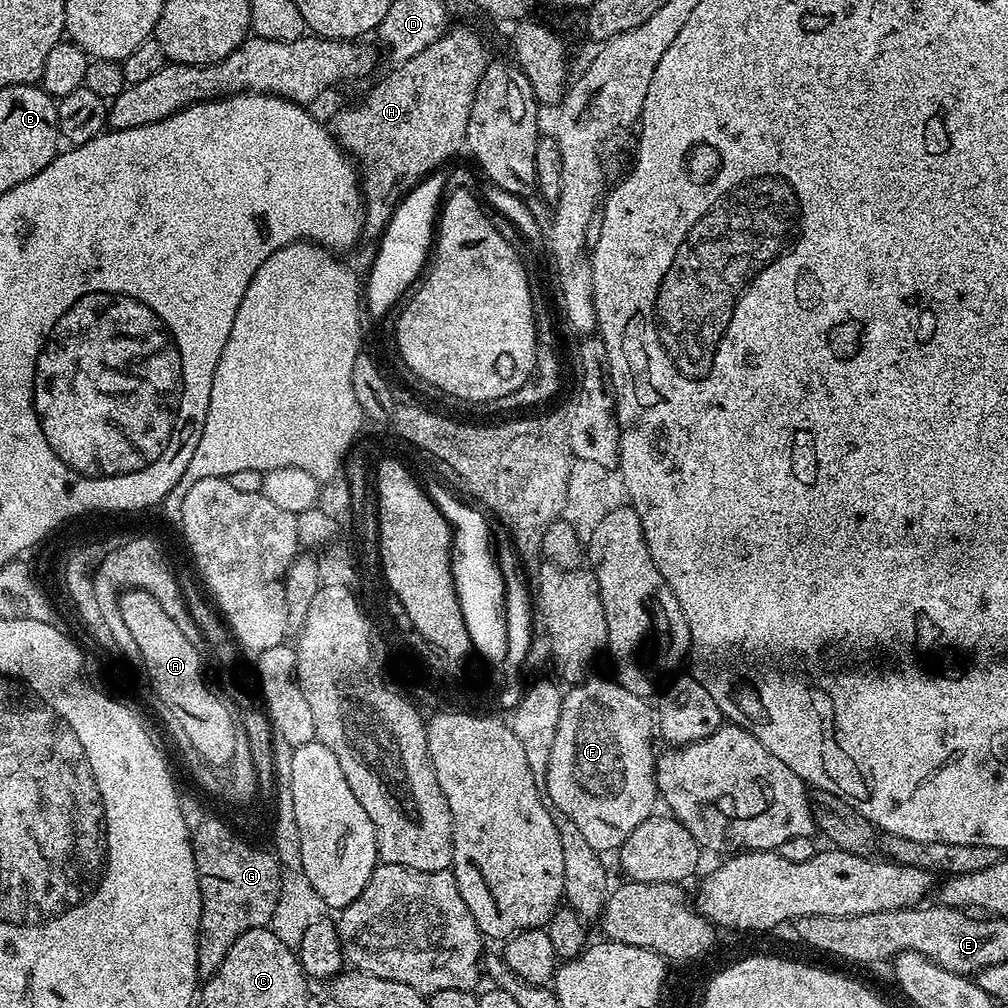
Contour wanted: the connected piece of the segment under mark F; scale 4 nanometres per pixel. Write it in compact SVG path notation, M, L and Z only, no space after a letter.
M585 678L580 683L573 683L564 692L562 718L558 718L554 750L550 750L546 796L551 807L562 810L562 814L578 826L578 831L586 837L586 842L590 842L592 849L601 854L607 854L611 848L612 851L618 850L628 835L642 826L642 822L653 816L658 808L657 753L652 752L654 716L649 705L648 708L644 705L644 698L639 692L626 690L615 679Z

